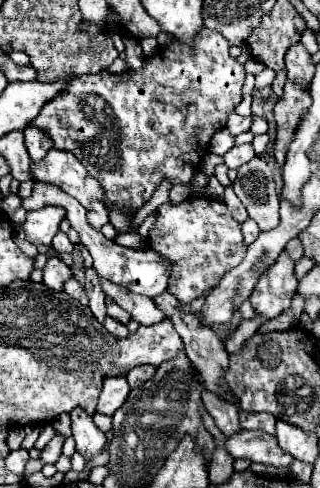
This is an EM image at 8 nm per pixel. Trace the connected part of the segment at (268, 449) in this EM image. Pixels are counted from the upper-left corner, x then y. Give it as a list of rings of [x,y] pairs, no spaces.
[[[262,430],[232,434],[226,438],[224,448],[234,460],[244,458],[268,466],[288,466],[292,462],[292,458],[282,452],[276,438],[270,434],[262,434]]]

